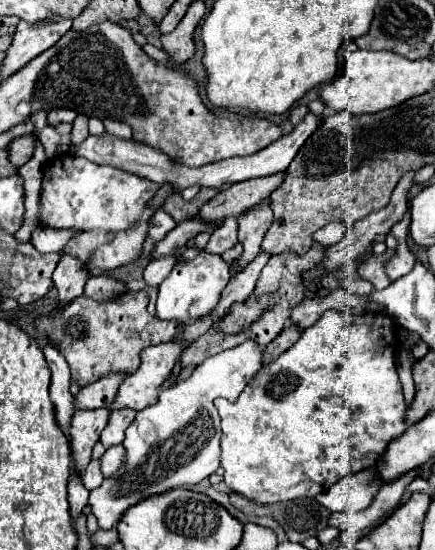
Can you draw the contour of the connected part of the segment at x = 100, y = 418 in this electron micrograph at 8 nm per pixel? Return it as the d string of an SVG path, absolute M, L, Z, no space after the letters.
M106 409L74 413L68 431L68 441L70 441L72 465L78 475L82 475L86 465L90 463L92 447L100 439L100 433L108 423L108 415L110 413Z

